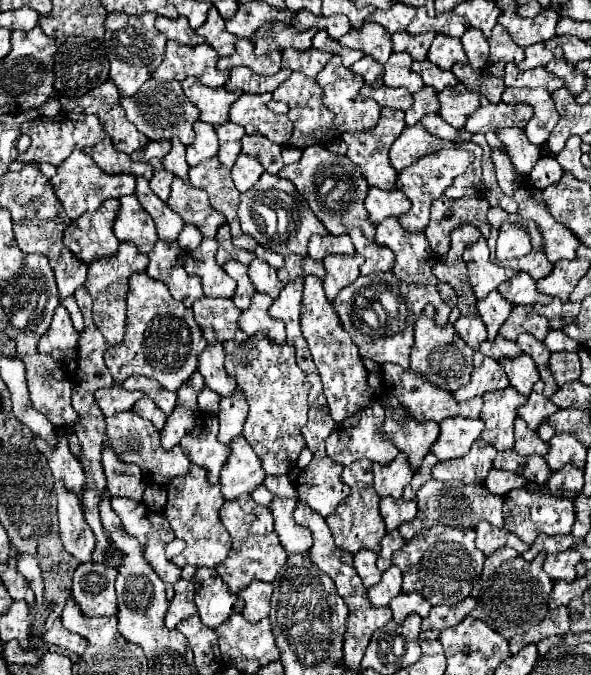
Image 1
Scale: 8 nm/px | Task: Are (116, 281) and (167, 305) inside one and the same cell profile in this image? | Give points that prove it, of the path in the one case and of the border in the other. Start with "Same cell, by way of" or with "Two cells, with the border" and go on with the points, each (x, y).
Two cells, with the border (108, 346), (116, 346), (117, 344), (120, 344), (125, 335), (125, 324), (127, 319), (126, 297), (128, 292), (129, 278), (134, 273), (146, 272)

